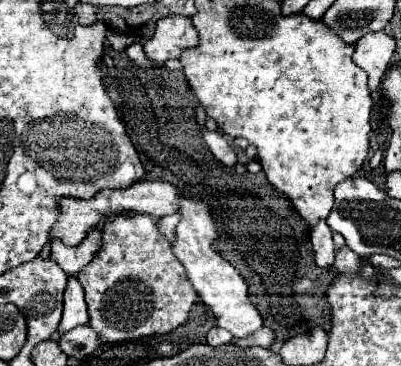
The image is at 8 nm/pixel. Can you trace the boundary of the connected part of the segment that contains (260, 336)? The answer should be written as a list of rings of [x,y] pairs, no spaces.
[[[262,327],[262,331],[256,331],[254,335],[246,337],[246,339],[234,339],[236,345],[242,347],[252,347],[252,345],[260,345],[260,347],[270,347],[276,341],[276,335],[270,327]]]

